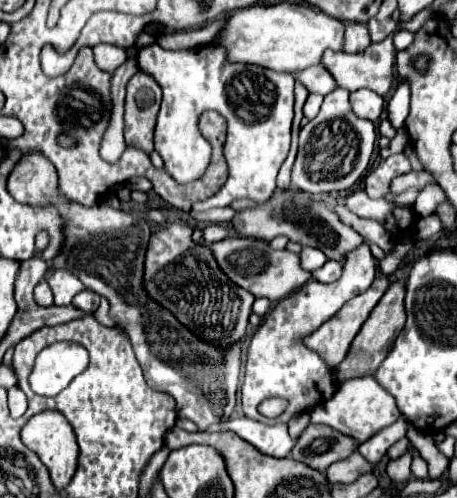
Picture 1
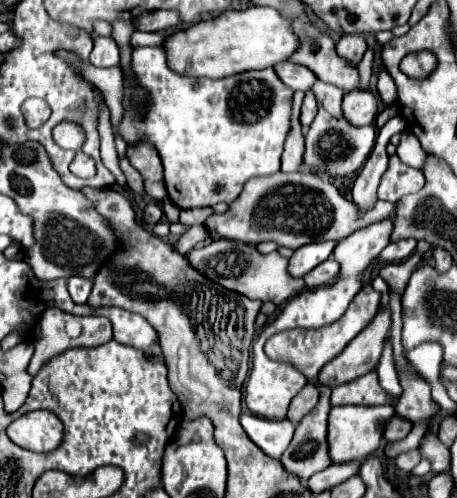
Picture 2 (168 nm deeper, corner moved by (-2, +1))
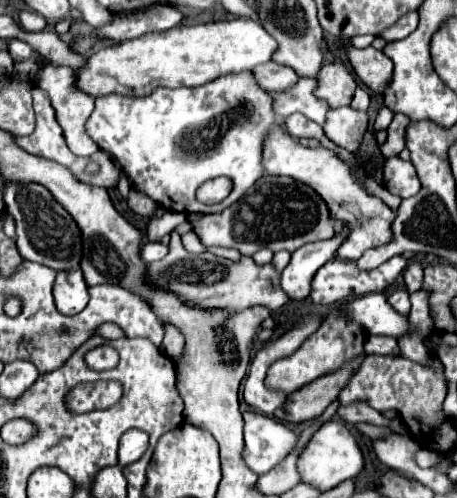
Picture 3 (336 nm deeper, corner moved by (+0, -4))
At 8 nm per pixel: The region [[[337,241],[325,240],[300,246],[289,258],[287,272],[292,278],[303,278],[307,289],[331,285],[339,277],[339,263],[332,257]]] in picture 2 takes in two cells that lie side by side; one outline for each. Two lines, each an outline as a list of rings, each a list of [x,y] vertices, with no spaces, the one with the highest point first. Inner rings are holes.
[[[325,240],[323,243],[311,243],[300,246],[289,258],[287,272],[292,278],[303,278],[308,272],[331,258],[337,241]]]
[[[331,256],[318,264],[316,268],[303,276],[307,289],[321,288],[322,286],[331,285],[339,277],[339,263]]]

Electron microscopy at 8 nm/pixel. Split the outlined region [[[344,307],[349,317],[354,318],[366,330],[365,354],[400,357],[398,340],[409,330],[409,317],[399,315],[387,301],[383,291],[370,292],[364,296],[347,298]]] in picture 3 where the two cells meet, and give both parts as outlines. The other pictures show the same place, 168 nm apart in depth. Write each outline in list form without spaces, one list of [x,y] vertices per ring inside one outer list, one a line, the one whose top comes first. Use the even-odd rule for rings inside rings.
[[[383,291],[347,298],[344,307],[349,317],[362,325],[368,335],[390,336],[399,339],[409,330],[409,317],[399,315],[387,301]]]
[[[368,335],[364,344],[365,354],[387,355],[389,357],[400,357],[398,340],[395,337]]]

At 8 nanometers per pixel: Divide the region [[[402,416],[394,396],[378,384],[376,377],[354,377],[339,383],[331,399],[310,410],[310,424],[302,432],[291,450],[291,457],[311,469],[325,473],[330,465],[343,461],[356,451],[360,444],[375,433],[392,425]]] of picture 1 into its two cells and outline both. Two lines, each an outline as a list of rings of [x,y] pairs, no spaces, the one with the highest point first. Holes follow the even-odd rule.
[[[365,375],[365,377],[354,377],[340,382],[338,390],[331,399],[323,401],[310,410],[309,421],[310,424],[329,425],[362,444],[381,429],[398,421],[401,416],[402,413],[398,409],[394,396],[378,384],[376,377]]]
[[[309,424],[295,442],[291,457],[325,473],[330,465],[350,457],[360,442],[324,424]]]

